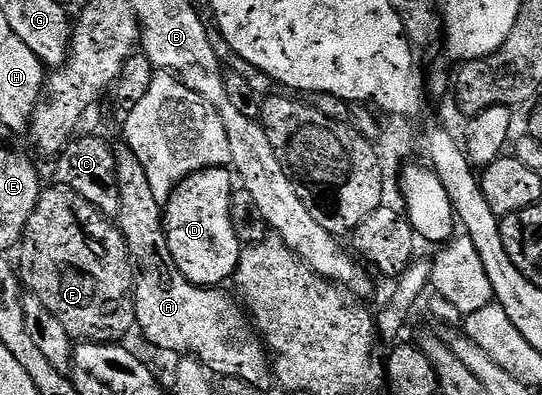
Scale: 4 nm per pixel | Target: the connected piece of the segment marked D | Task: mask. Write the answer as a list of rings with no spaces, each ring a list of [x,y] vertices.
[[[222,166],[219,168],[204,168],[201,172],[191,173],[191,175],[189,175],[186,180],[181,181],[175,191],[170,194],[169,203],[164,205],[163,215],[165,217],[165,233],[169,239],[169,249],[175,258],[175,266],[179,266],[179,270],[193,284],[199,284],[202,286],[224,285],[224,280],[227,279],[228,281],[230,277],[234,275],[234,272],[237,268],[237,263],[240,260],[240,254],[243,249],[243,241],[241,242],[240,238],[237,237],[237,228],[235,225],[233,225],[233,184],[235,188],[235,180],[228,167]]]

